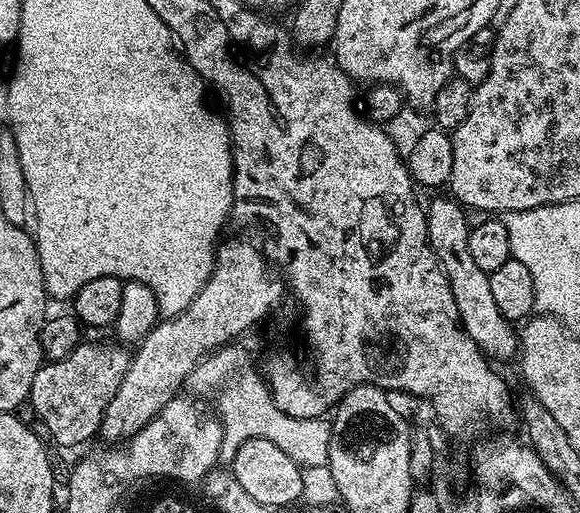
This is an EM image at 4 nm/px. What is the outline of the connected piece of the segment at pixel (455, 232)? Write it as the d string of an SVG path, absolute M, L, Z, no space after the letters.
M433 199L425 207L425 224L429 234L429 244L451 285L451 297L455 297L455 309L461 318L461 327L479 345L479 349L490 360L509 359L518 354L519 335L514 324L499 313L499 305L491 298L491 285L486 272L475 265L467 249L471 219L468 219L466 208L456 199Z

